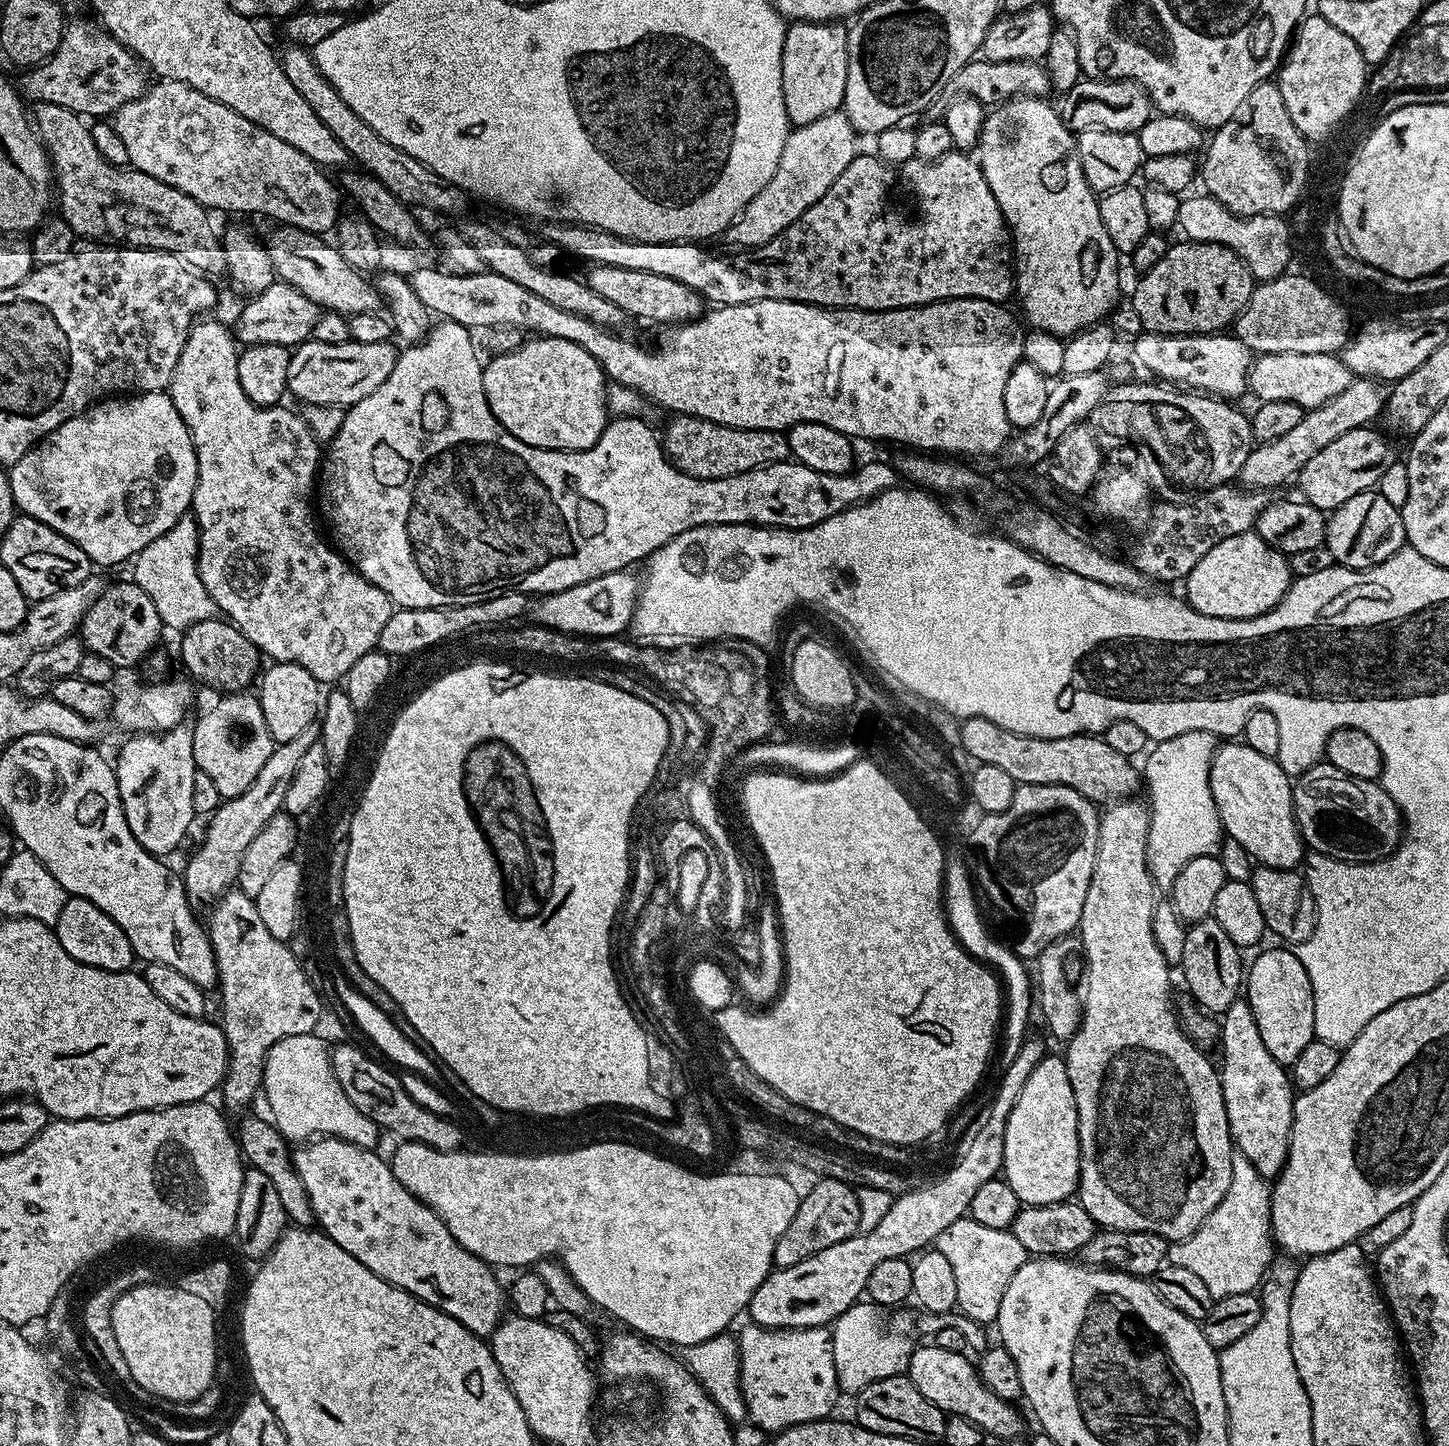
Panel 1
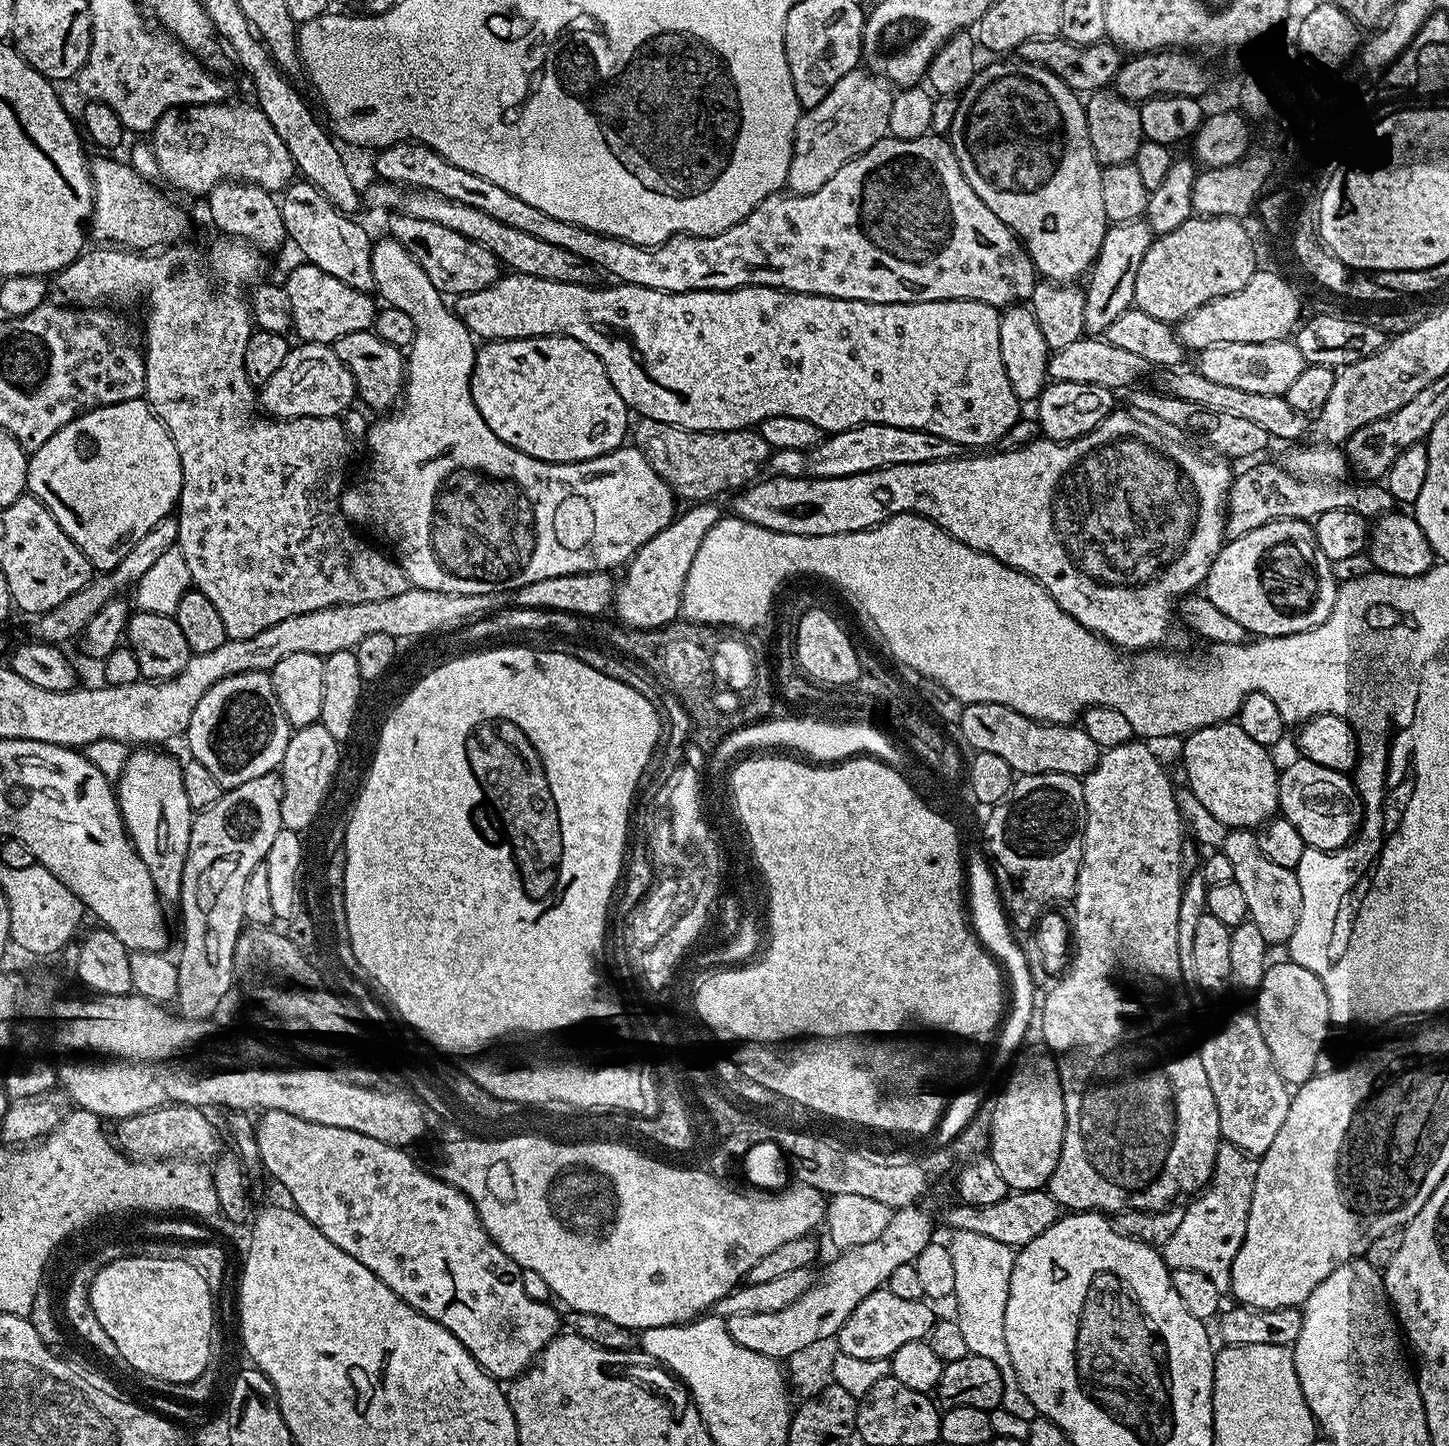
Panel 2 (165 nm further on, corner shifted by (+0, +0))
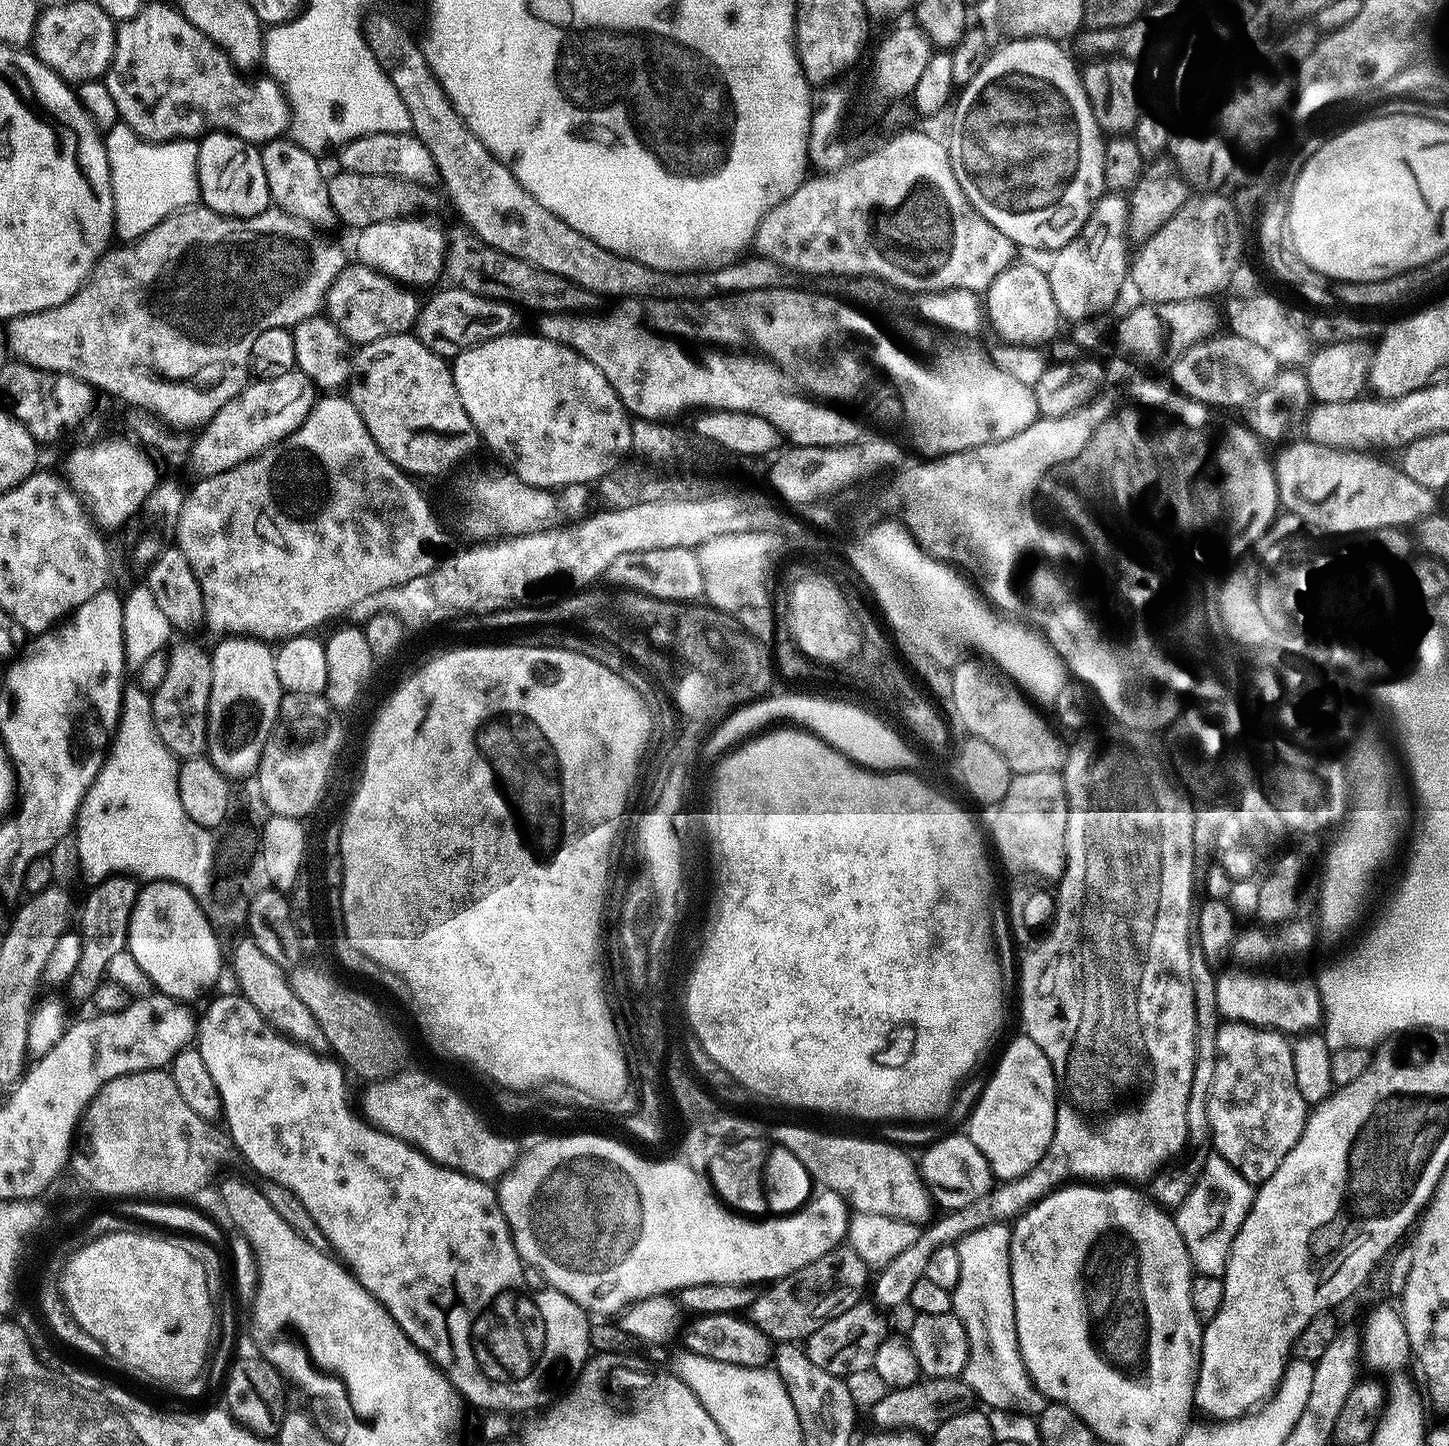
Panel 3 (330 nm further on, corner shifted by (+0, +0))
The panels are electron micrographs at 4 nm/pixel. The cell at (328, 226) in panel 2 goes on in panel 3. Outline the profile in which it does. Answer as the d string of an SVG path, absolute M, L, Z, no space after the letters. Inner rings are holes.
M281 138L267 141L260 148L262 158L262 170L266 170L266 182L268 183L268 194L271 203L275 207L289 212L295 216L301 216L311 224L325 226L334 220L334 211L330 194L328 193L328 182L326 172L320 169L317 153L308 152L295 139Z

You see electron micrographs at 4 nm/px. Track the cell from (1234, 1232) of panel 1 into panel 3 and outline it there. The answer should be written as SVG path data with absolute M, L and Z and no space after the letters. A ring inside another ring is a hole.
M1212 1158L1209 1159L1204 1174L1198 1178L1196 1189L1192 1191L1187 1205L1179 1209L1180 1233L1188 1247L1193 1269L1199 1275L1223 1277L1236 1232L1242 1222L1246 1222L1252 1205L1249 1193L1243 1192L1248 1187L1246 1178L1242 1178L1242 1174L1238 1174L1230 1162Z

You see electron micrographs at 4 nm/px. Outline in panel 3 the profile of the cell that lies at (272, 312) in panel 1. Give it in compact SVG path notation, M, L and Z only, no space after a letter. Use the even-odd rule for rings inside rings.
M352 262L338 273L336 280L329 286L326 315L353 345L369 344L374 342L374 338L408 332L415 325L422 300L412 292L415 291L411 287L393 280L377 268Z

